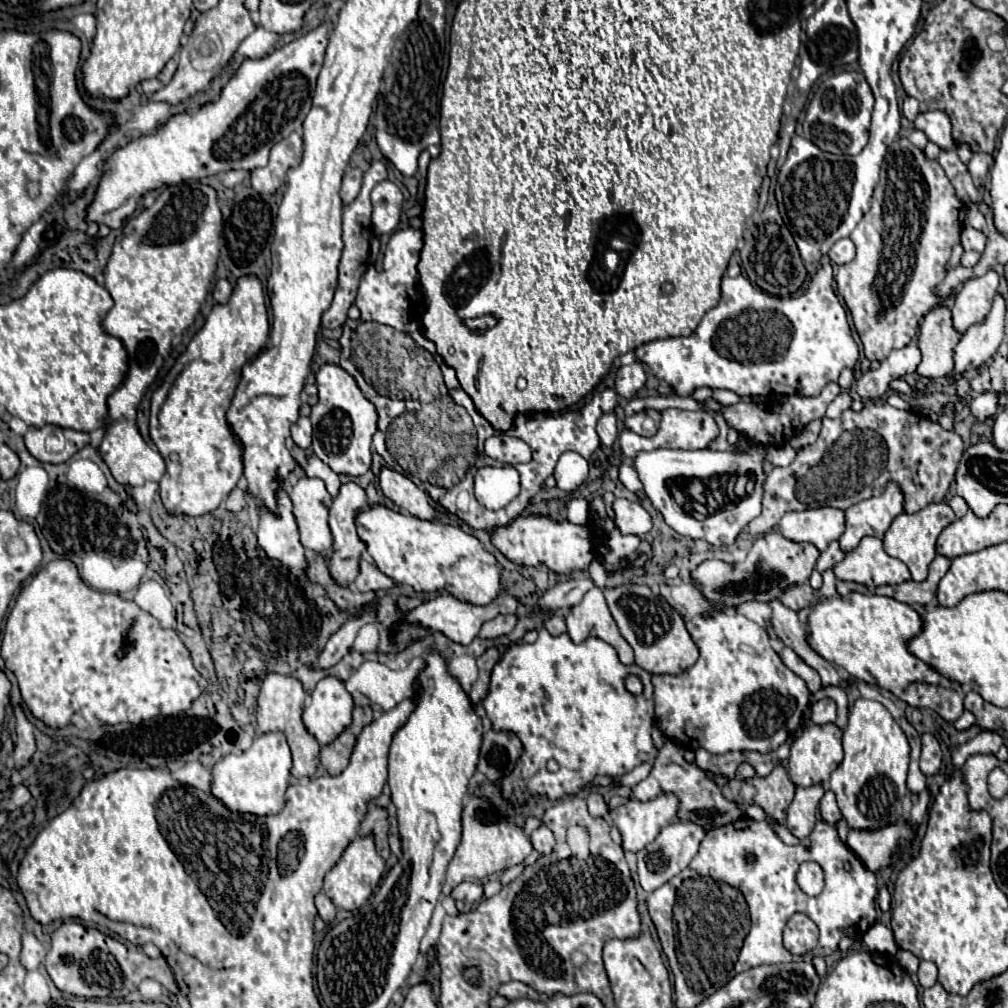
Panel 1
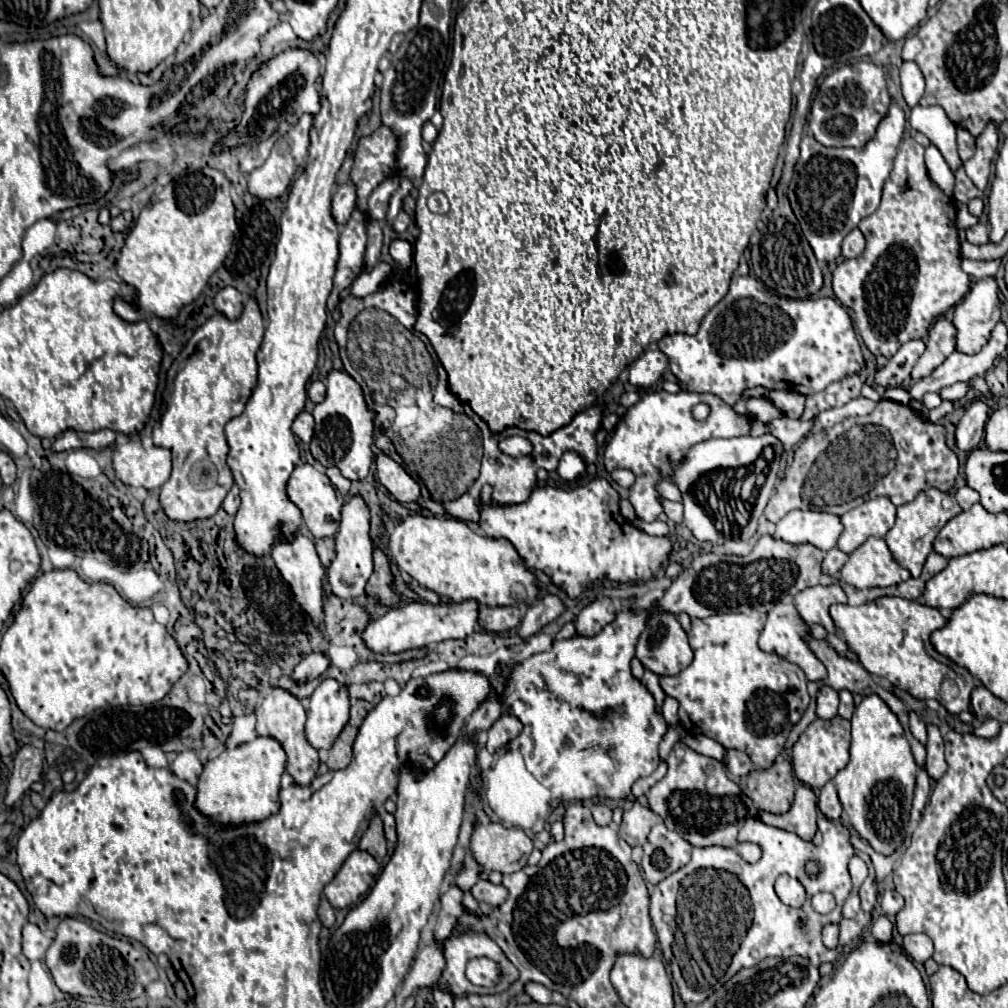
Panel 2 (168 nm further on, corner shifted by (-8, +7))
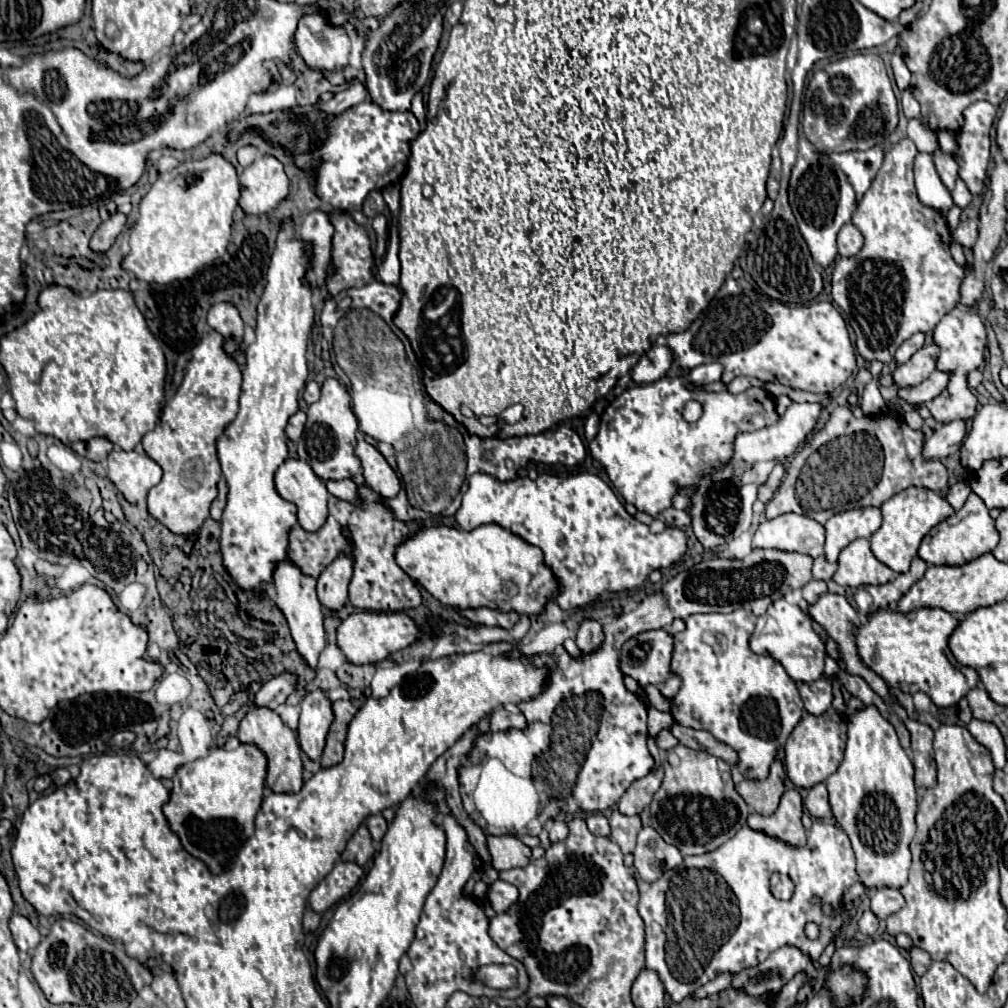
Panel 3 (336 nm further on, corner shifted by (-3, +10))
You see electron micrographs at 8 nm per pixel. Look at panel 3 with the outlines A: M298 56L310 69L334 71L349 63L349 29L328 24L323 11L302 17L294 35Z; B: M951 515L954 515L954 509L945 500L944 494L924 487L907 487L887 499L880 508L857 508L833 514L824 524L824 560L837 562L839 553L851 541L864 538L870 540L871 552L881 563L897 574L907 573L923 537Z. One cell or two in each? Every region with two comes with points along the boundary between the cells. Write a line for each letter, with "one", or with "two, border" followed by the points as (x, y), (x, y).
A: one
B: two, border (880, 508), (881, 522), (870, 536), (870, 539)

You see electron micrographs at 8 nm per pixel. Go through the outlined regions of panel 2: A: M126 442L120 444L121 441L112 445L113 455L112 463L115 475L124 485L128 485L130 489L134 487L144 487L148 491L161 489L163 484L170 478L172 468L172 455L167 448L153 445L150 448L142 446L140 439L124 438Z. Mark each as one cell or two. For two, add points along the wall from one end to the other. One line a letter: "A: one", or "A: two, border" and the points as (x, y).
A: one

